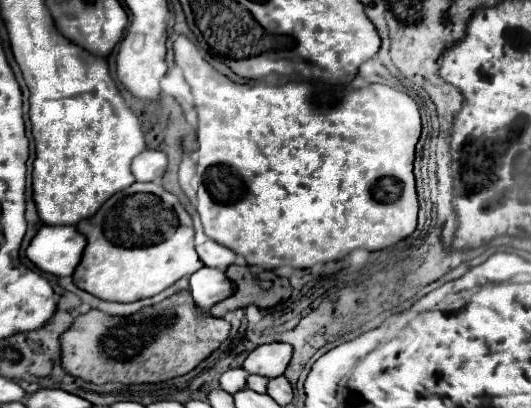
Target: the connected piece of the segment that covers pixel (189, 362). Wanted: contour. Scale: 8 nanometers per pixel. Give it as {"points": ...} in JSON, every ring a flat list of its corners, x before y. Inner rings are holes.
{"points":[[189,290,177,292,169,296,167,300,159,302,157,306,147,306,131,316,111,316,101,310,91,310,87,314,81,314,75,318,73,326,61,336,61,348,63,348,63,368,77,378,83,378,93,384,105,384,105,382,123,382,123,384,155,384,163,380,171,380,175,376,183,376,191,372,201,360,205,360,219,344,227,338,231,324,223,318,213,318,205,310,201,310],[153,356,159,356,159,362,151,366,151,372,147,372,147,362,153,362]]}

